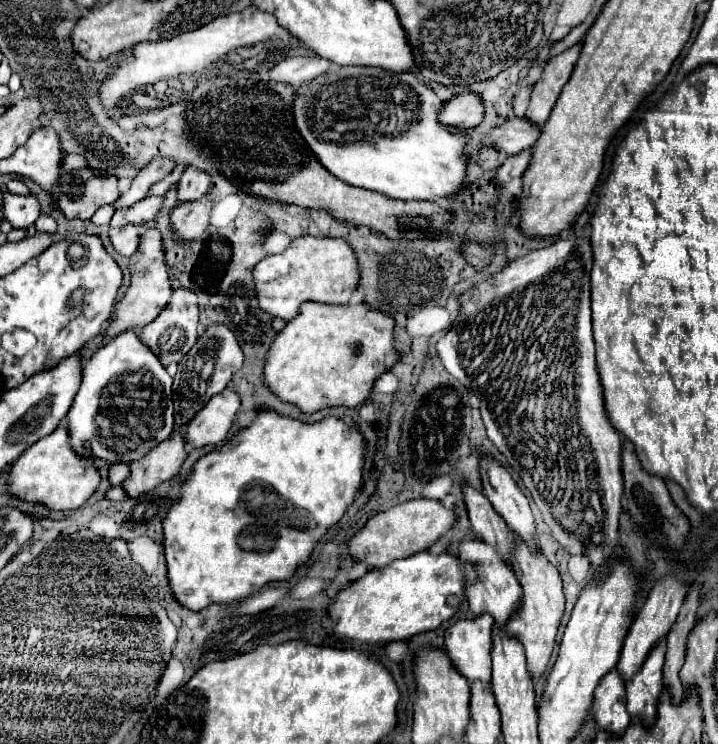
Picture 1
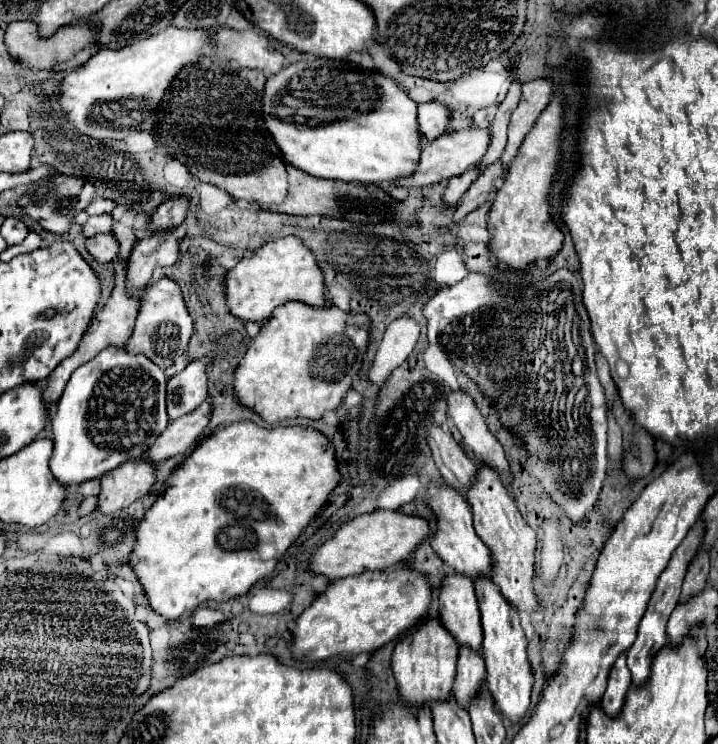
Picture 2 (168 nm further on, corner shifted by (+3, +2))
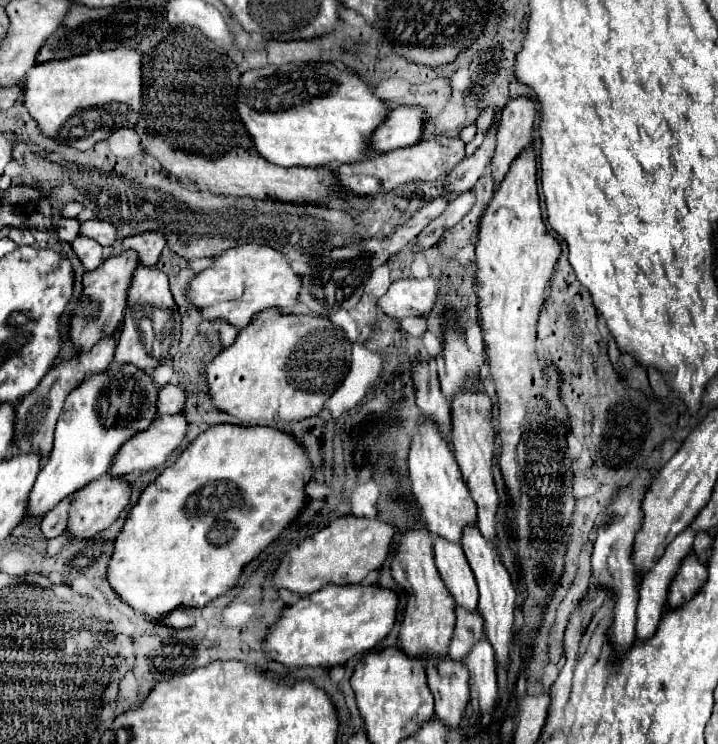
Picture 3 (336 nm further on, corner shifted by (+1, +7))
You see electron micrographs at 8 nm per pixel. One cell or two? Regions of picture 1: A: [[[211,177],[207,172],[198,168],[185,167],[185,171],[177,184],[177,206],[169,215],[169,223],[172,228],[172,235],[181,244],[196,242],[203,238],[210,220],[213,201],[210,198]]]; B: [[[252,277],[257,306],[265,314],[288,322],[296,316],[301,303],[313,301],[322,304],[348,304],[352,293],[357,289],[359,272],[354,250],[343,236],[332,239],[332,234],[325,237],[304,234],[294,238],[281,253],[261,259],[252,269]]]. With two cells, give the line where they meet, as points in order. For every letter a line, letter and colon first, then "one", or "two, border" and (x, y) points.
A: two, border (209, 194), (205, 194), (198, 200), (177, 204)
B: one

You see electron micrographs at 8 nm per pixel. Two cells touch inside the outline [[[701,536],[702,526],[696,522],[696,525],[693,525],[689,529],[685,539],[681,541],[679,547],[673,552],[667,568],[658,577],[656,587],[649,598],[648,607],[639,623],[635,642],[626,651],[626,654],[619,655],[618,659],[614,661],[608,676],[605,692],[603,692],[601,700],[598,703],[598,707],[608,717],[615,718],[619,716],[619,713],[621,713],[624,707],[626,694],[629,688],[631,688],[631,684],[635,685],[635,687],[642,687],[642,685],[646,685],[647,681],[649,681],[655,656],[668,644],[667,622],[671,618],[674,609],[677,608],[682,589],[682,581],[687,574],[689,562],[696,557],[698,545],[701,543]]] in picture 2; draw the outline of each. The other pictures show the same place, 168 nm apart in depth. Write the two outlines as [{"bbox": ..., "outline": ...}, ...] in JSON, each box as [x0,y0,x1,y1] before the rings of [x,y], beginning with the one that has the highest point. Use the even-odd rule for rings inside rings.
[{"bbox":[626,522,702,687],"outline":[[[696,522],[696,525],[689,529],[685,539],[681,541],[679,547],[673,552],[667,568],[658,577],[656,587],[649,598],[648,607],[639,623],[635,642],[626,651],[627,668],[631,672],[632,684],[635,687],[642,687],[642,685],[647,684],[649,676],[651,676],[651,667],[655,656],[668,644],[667,622],[671,618],[674,609],[677,608],[682,581],[687,574],[689,562],[696,557],[698,545],[701,543],[701,536],[702,526]]]},{"bbox":[598,654,631,717],"outline":[[[626,654],[619,655],[611,667],[605,692],[603,692],[598,707],[608,717],[617,717],[621,713],[627,691],[631,688],[631,672],[627,668]]]}]

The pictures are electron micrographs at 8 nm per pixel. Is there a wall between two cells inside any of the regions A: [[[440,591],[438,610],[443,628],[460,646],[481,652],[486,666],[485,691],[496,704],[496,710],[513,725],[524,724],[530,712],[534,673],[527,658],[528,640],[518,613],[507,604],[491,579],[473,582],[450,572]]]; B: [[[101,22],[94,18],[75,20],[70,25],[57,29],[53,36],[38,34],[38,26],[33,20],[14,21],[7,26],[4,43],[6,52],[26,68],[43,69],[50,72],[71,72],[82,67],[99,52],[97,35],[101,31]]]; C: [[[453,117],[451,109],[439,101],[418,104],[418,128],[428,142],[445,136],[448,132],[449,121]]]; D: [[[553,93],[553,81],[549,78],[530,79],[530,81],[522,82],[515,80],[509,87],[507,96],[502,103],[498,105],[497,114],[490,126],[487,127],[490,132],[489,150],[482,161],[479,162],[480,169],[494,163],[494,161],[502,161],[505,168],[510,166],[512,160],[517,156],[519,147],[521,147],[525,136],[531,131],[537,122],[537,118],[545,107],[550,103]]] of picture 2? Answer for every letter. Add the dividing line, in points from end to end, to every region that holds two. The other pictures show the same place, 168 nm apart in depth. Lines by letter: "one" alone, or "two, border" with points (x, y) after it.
A: two, border (474, 582), (482, 631), (480, 651)
B: one
C: one
D: two, border (524, 82), (520, 98), (510, 114), (507, 140), (499, 157), (500, 159)

